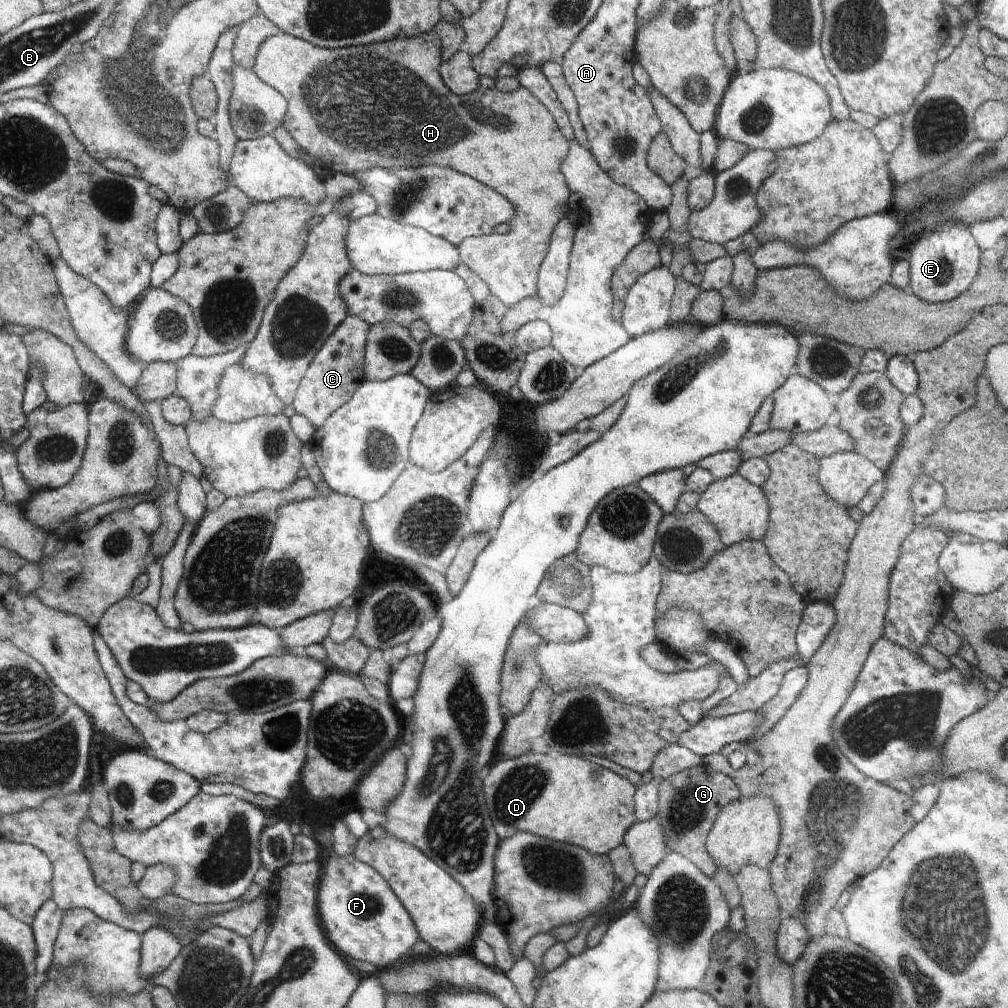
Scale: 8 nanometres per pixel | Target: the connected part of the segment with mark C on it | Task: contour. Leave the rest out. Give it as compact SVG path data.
M348 315L326 339L300 380L293 402L294 410L306 416L315 430L320 428L335 410L346 404L350 397L354 396L354 391L365 381L365 344L370 327L371 324L362 317Z

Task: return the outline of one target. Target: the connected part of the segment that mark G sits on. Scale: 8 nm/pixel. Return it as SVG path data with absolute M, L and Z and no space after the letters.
M702 764L660 781L658 790L659 811L656 818L661 822L668 852L681 854L712 879L718 866L708 854L705 840L722 807L741 797L736 783L730 776Z

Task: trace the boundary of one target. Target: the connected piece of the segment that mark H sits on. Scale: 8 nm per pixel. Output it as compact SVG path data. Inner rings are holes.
M432 30L428 33L419 33L415 37L395 37L392 40L374 43L374 46L360 46L360 48L340 48L340 50L324 50L311 42L293 38L285 33L276 33L275 36L266 38L257 51L253 72L267 86L274 88L282 94L287 101L286 115L284 116L283 127L290 133L290 136L300 145L300 148L311 157L317 158L325 163L324 168L329 172L340 172L346 175L358 176L358 172L378 167L379 169L413 169L424 166L436 165L437 167L448 167L456 172L468 175L470 178L492 187L496 192L505 196L515 206L517 216L510 222L511 231L506 235L494 233L488 236L465 238L458 246L459 257L472 272L475 272L491 290L491 294L500 299L506 306L512 306L526 297L537 294L538 271L541 262L544 260L549 249L549 240L552 231L558 221L566 215L564 208L570 196L565 176L562 174L560 165L564 156L568 154L569 142L562 135L562 131L550 111L538 100L529 90L519 87L515 91L502 93L498 89L490 89L479 86L469 95L455 95L444 84L440 76L441 60L440 39Z

